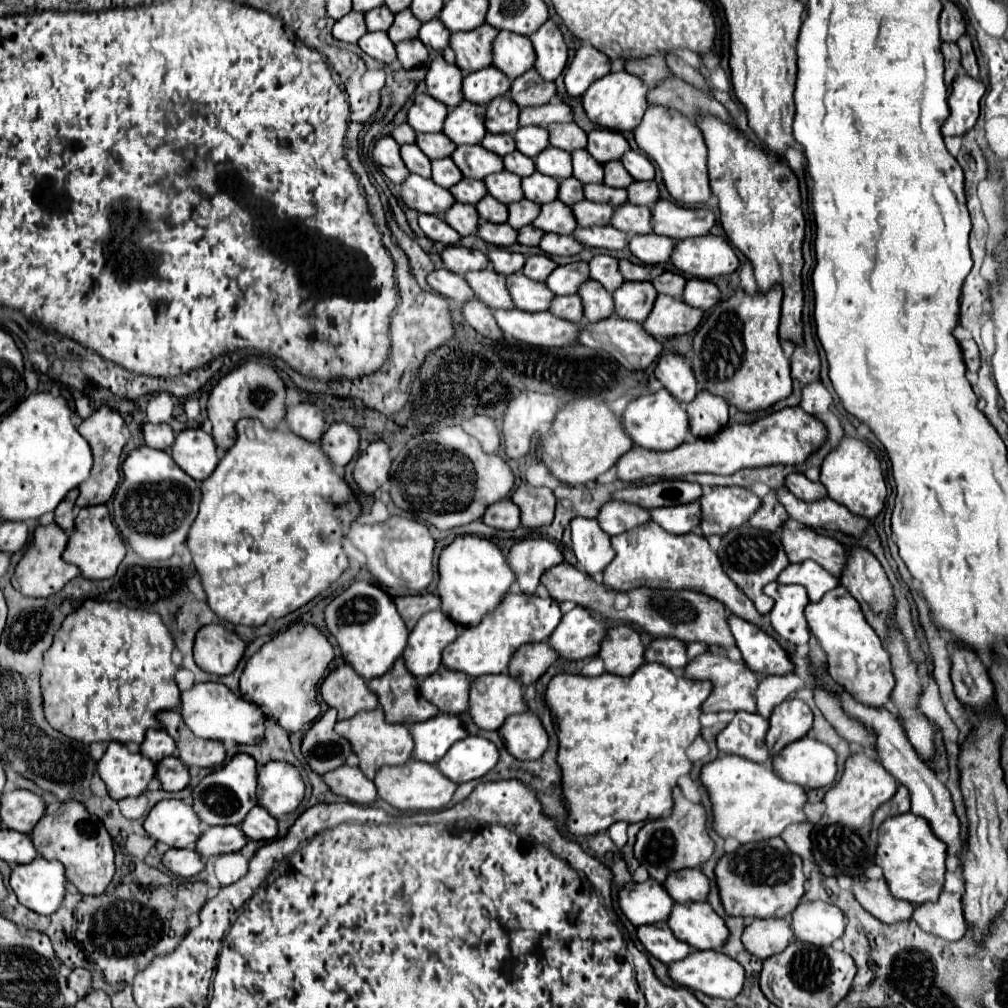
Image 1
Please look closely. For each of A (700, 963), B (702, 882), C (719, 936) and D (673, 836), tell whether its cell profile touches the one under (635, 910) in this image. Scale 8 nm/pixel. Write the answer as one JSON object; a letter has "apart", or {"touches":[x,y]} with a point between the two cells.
{"A":"apart","B":{"touches":[668,894]},"C":{"touches":[671,911]},"D":{"touches":[656,881]}}

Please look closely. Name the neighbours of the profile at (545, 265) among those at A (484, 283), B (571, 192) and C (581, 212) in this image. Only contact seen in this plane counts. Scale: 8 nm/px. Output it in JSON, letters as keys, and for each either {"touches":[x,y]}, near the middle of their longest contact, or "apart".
{"A":"apart","B":"apart","C":"apart"}

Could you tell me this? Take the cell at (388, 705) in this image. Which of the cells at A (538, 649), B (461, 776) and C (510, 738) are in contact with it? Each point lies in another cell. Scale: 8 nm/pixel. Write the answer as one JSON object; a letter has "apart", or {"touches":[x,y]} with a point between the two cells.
{"A":"apart","B":"apart","C":"apart"}

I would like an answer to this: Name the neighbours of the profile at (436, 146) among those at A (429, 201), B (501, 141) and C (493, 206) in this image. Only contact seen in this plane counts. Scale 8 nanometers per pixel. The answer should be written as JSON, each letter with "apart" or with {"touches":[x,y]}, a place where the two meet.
{"A":"apart","B":"apart","C":"apart"}

